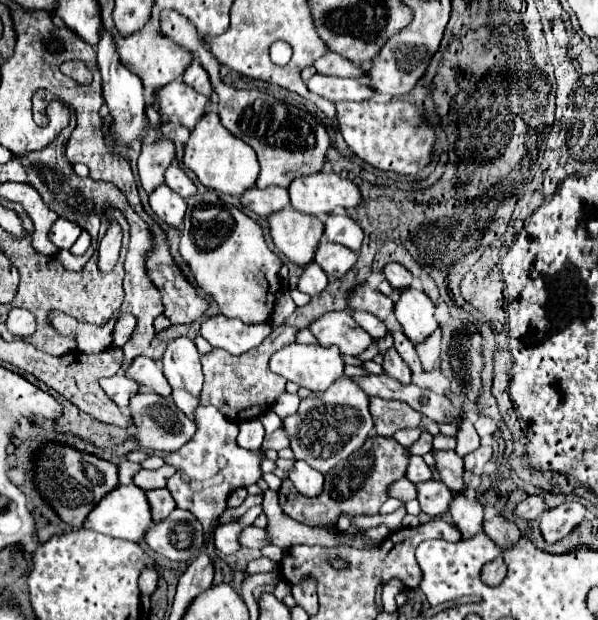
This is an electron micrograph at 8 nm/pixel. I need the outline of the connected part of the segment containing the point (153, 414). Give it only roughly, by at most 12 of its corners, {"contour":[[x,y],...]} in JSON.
{"contour":[[139,393],[129,403],[137,441],[177,451],[195,423],[173,401]]}

